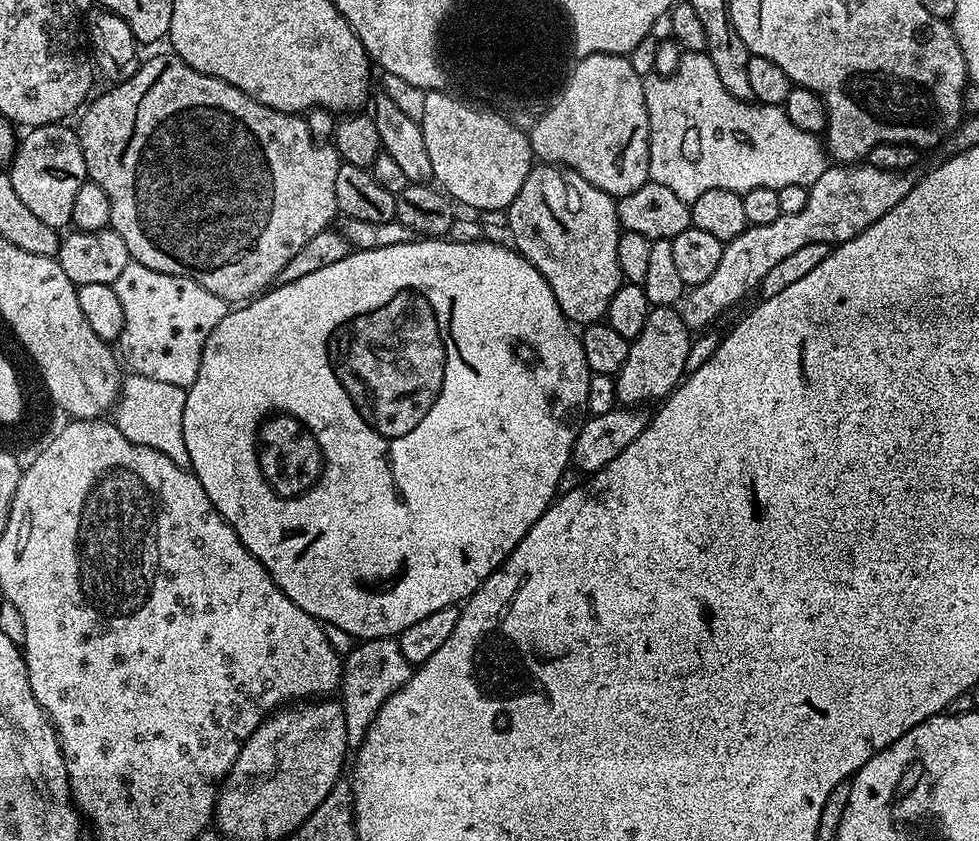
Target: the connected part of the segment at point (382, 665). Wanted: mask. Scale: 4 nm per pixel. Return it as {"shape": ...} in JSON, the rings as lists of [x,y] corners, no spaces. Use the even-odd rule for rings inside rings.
{"shape":[[[395,637],[370,639],[357,643],[356,648],[343,659],[341,665],[340,701],[346,717],[347,742],[357,748],[363,742],[370,722],[385,704],[386,698],[396,693],[413,674],[413,667],[402,654]]]}

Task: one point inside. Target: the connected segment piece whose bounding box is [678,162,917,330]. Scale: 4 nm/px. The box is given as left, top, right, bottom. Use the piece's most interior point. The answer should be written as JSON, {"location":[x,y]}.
{"location":[848,198]}

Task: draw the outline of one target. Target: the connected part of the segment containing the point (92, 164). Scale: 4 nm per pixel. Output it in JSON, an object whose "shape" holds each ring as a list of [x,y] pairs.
{"shape":[[[165,50],[161,56],[152,56],[148,61],[145,59],[132,77],[108,89],[109,92],[102,93],[83,109],[84,117],[78,123],[82,158],[86,158],[88,180],[102,186],[110,198],[112,231],[119,234],[122,242],[126,242],[129,257],[142,266],[150,266],[150,270],[158,270],[162,274],[188,276],[194,282],[206,286],[210,294],[218,294],[218,298],[223,300],[247,302],[261,295],[275,281],[286,262],[290,262],[290,258],[294,258],[294,254],[298,254],[298,250],[302,250],[302,246],[306,246],[314,234],[329,231],[331,224],[328,223],[337,219],[336,183],[342,161],[331,143],[319,144],[316,141],[303,115],[274,110],[250,98],[230,82],[194,70],[194,66],[187,64],[171,50]]]}

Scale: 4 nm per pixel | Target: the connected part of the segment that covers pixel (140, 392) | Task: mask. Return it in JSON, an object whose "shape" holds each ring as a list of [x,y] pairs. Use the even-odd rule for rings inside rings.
{"shape":[[[135,374],[125,375],[120,399],[114,408],[114,423],[122,434],[126,434],[126,438],[130,438],[130,442],[158,450],[179,468],[188,468],[190,454],[182,438],[182,410],[186,410],[187,397],[185,389],[170,386],[170,382],[158,382],[154,378]]]}

